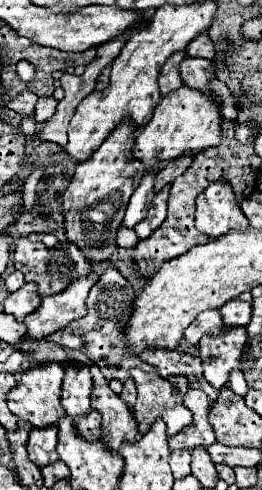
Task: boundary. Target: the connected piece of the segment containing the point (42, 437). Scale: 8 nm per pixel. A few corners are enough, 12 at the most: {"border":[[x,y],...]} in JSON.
{"border":[[58,426],[30,430],[28,456],[36,466],[58,460]]}

